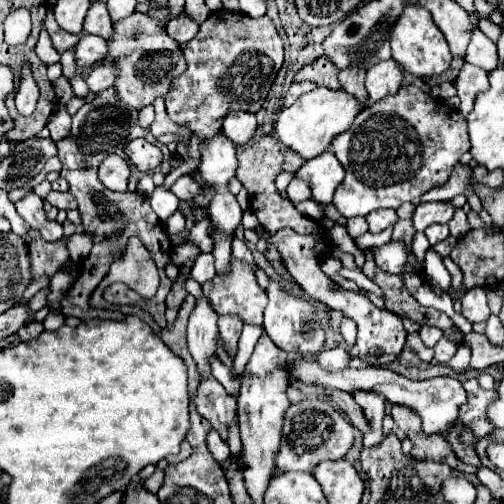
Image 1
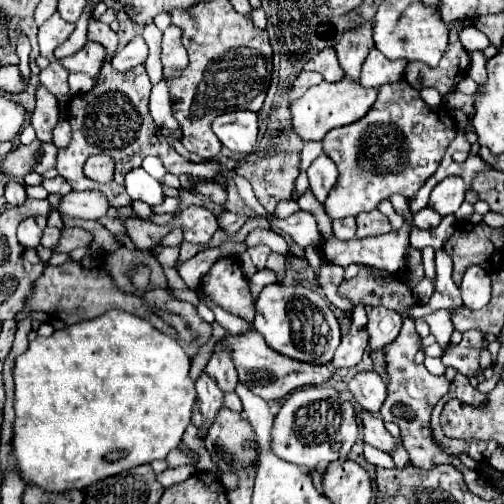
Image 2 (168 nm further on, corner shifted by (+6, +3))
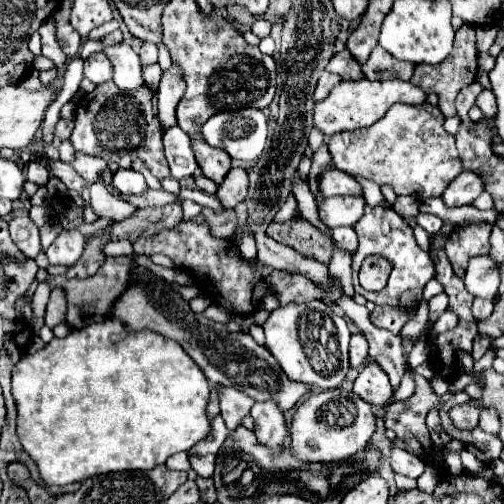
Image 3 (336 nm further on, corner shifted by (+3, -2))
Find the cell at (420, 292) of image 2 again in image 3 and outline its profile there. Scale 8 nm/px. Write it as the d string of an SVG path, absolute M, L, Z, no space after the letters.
M421 303L417 307L417 313L413 319L409 319L405 323L405 327L401 329L401 337L413 337L413 343L419 341L419 337L423 335L423 329L429 325L429 309L427 309L427 303Z

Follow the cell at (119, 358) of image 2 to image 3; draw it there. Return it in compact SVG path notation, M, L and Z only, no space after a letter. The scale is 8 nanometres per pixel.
M109 317L101 323L91 323L89 327L75 329L63 339L51 339L43 349L39 349L33 355L21 357L21 361L15 365L13 373L13 383L11 383L11 393L17 405L17 435L23 445L23 449L29 453L29 457L37 463L41 479L47 485L67 485L73 481L83 481L93 475L103 475L103 473L113 473L113 471L145 471L153 469L157 465L163 465L167 457L179 453L179 451L189 451L195 443L203 441L209 431L211 431L211 417L207 415L207 401L209 401L209 391L211 385L207 377L197 369L197 363L177 345L177 341L163 339L159 333L153 331L123 331L121 321L115 317Z

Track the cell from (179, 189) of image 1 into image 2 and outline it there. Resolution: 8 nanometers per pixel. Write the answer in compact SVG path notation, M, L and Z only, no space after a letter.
M198 180L192 184L192 188L194 188L194 192L210 198L212 202L216 202L220 206L226 202L226 190L216 180Z

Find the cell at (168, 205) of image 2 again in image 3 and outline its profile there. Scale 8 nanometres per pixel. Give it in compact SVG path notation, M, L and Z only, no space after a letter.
M149 189L145 195L137 197L137 195L121 195L123 199L127 199L131 205L143 209L143 207L155 207L155 205L165 205L165 203L171 203L177 199L177 195L173 193L167 193L167 191L155 191L155 189Z

